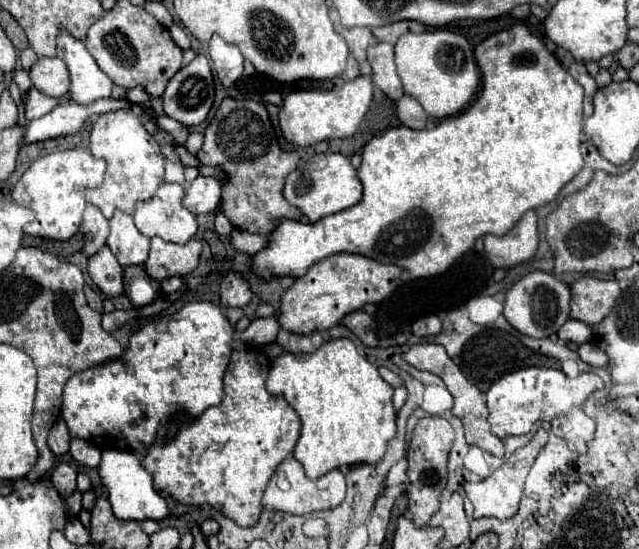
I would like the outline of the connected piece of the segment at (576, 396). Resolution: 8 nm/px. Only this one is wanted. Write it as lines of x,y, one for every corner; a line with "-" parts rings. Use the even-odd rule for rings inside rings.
574,360
576,366
578,366
578,372
580,376
566,376
562,372
562,362
561,370
554,370
554,368
524,368
524,370
518,370
518,372
512,372
512,374
506,374
502,376
500,380
496,380
492,384
492,388
486,392
486,398
488,398
488,422
492,426
492,434
498,436
498,438
506,438
506,436
522,436
522,434
528,434
532,424
538,422
538,420
546,420
552,424
552,432
560,438
564,438
570,446
574,446
574,450
578,454
584,454
586,452
586,444
594,438
594,420
588,418
584,414
584,400
598,388
604,388
604,382
600,380
600,377
604,377
607,383
612,384
612,376
610,376
610,371
607,371
608,364
606,366
600,366
600,368
594,368
586,362
580,360

